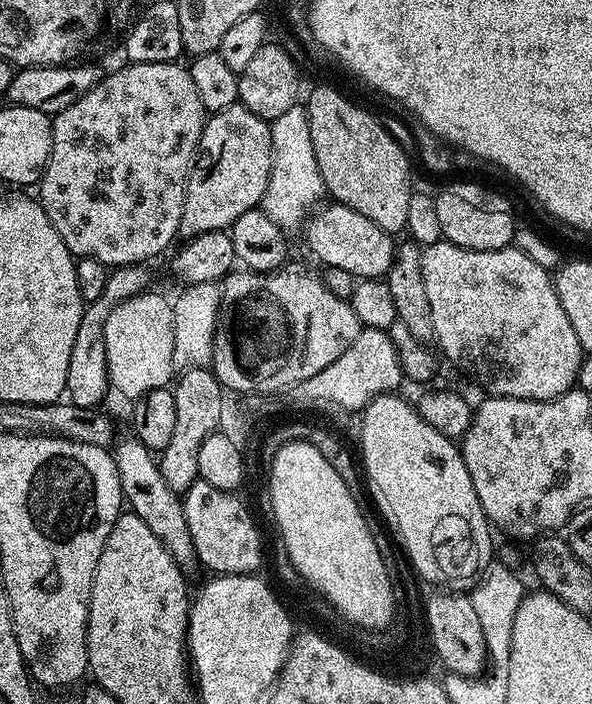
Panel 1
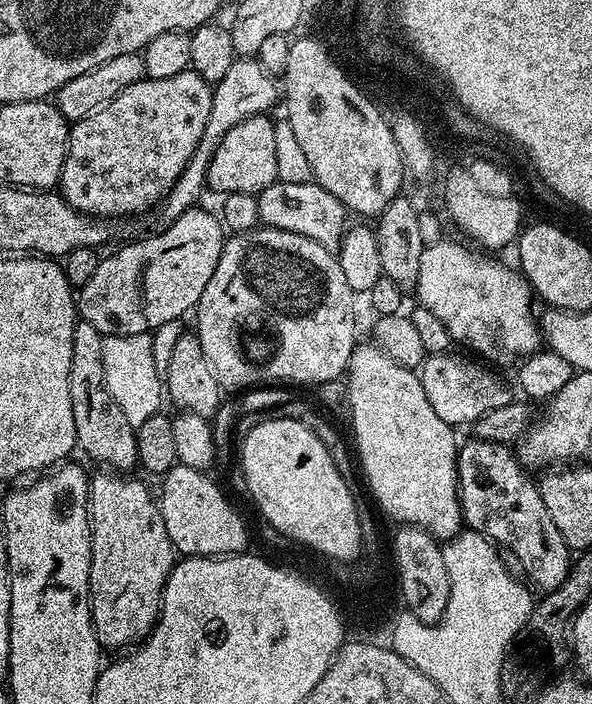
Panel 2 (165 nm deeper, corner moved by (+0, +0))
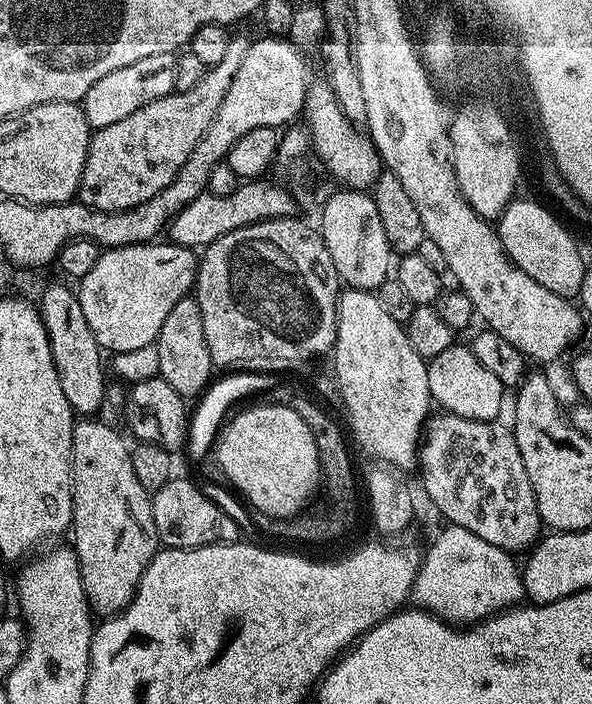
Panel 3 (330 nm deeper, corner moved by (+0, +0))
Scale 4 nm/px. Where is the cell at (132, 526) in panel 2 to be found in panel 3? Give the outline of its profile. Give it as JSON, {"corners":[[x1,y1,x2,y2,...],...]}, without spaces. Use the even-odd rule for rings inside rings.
{"corners":[[80,418,72,426,71,536,70,544,80,563,82,586,89,609,100,618,123,612,134,598,142,574,156,557,161,543,154,526,151,495,134,475,132,448,110,425,103,424,100,418]]}

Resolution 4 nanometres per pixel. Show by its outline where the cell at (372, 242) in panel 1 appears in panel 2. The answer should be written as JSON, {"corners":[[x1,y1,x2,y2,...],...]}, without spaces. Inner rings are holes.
{"corners":[[277,182,266,186,256,196,259,223,269,228,290,230,294,234,302,234,322,246,326,250,336,252,343,242,343,236,350,224,350,213,330,190,321,184,309,182]]}

